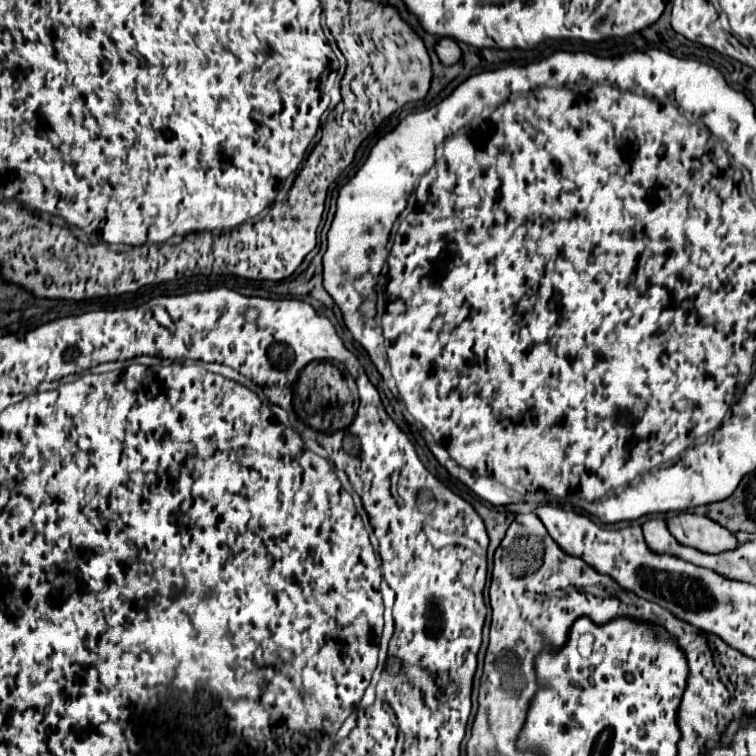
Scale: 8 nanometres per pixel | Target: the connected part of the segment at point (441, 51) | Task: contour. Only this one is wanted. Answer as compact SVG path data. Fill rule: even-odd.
M442 38L436 44L436 54L438 54L438 58L442 60L444 66L452 66L462 58L462 50L452 38Z

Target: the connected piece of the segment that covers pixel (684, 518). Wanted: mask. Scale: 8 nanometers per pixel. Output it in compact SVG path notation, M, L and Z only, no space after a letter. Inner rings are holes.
M678 514L666 520L670 534L684 546L692 546L700 552L718 554L738 546L738 540L730 530L720 524L714 524L706 516L696 514Z

